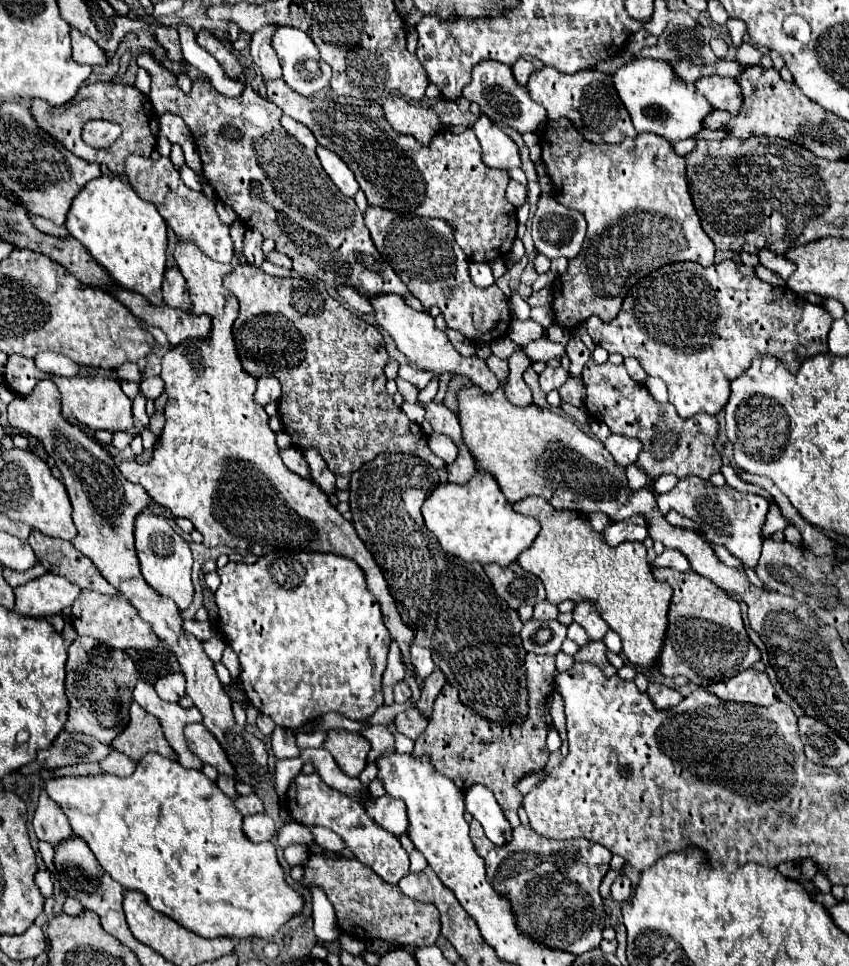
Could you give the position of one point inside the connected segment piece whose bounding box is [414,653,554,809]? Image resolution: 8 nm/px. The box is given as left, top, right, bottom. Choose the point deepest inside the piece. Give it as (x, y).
(466, 748)

